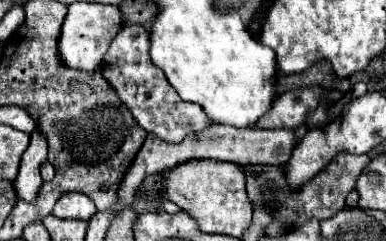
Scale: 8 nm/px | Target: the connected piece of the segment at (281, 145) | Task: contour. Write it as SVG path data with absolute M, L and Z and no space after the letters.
M210 125L202 131L186 135L180 143L168 143L158 135L150 133L140 147L134 165L130 165L130 173L126 173L126 181L122 181L120 189L120 205L130 205L134 199L134 191L142 183L142 179L150 173L162 173L176 169L178 165L192 161L192 159L222 159L222 161L262 161L266 165L286 165L292 151L296 147L296 133L294 129L230 129L228 125Z

